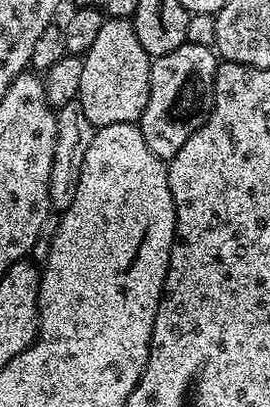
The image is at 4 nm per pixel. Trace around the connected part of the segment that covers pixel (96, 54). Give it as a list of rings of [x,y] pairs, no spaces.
[[[125,17],[103,20],[96,40],[82,57],[83,70],[77,95],[84,115],[88,115],[95,127],[141,122],[148,103],[151,60],[144,47],[140,47],[140,39],[136,39],[133,20]]]

